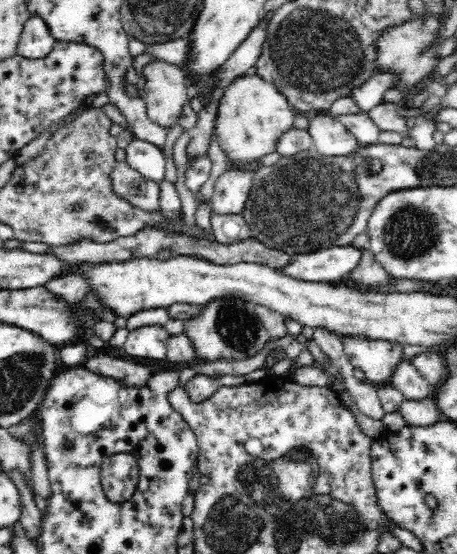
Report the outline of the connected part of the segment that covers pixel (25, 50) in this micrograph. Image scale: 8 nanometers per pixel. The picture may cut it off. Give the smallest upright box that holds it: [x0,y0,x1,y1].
[16,16,55,59]

